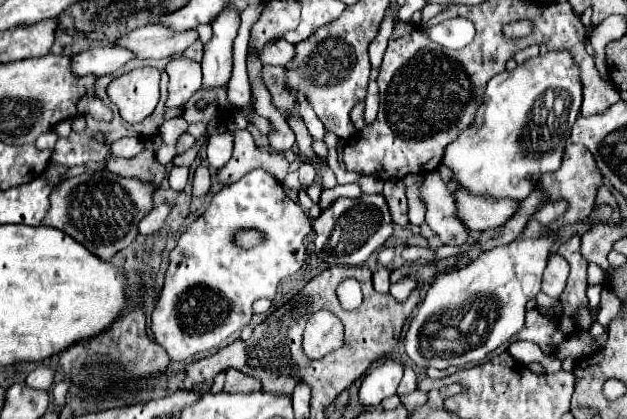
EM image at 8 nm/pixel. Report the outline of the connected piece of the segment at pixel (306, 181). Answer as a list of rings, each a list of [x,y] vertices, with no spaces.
[[[311,162],[301,164],[299,174],[301,174],[301,184],[303,184],[305,188],[307,188],[307,186],[311,186],[315,180],[319,180],[319,170],[317,170]]]

